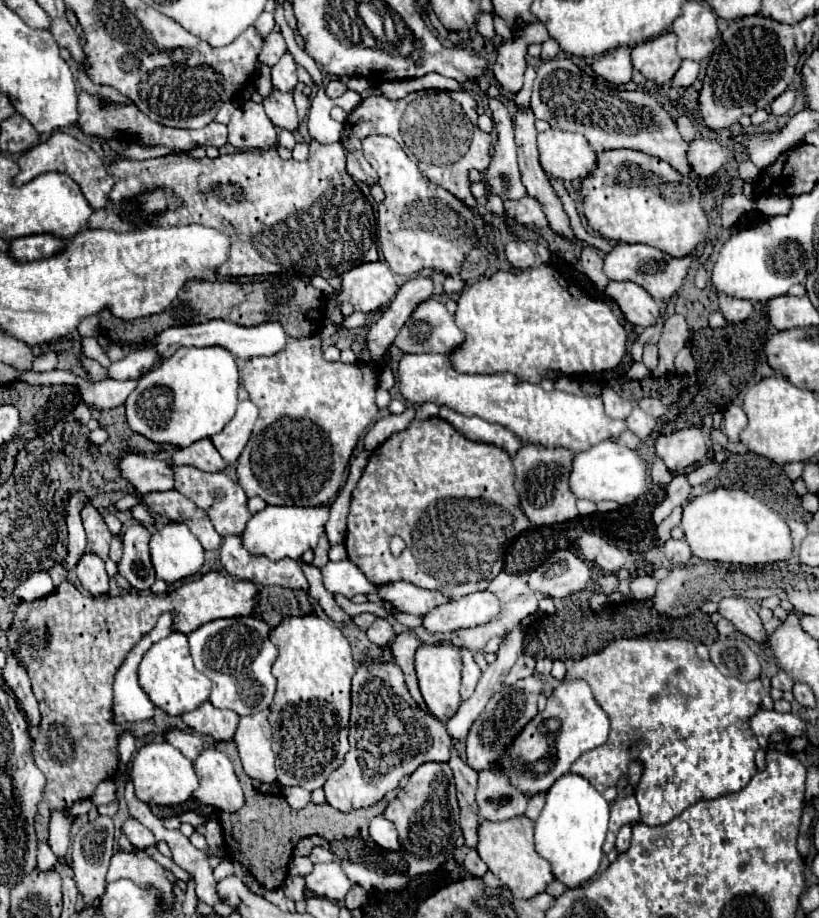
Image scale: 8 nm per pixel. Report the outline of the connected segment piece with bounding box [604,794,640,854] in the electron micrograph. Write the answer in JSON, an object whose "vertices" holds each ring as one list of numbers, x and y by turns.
{"vertices":[[634,794,612,802,610,804,610,828,608,828,608,836,604,842,604,852,608,854,614,848,616,834,624,824,632,824,638,820,640,820,640,812,638,812,638,802,636,802]]}

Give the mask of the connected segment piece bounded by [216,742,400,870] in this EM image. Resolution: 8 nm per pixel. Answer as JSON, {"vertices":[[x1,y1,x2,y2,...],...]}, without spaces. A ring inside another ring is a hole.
{"vertices":[[222,742,222,744,216,744,216,748,232,760,232,764,236,766,236,776,244,788,246,808,242,808,242,812,234,812,234,814,220,812,220,824,224,828,224,840,226,840,228,852,232,854,232,858,236,862,244,864,248,870,288,870,292,850,298,844,298,840,304,836,318,834,318,836,326,838,328,842,342,840,342,838,368,838,368,822,374,816,382,814,386,810,388,802,396,798,400,791,398,787,388,792,378,804,368,806,368,808,360,808,354,812,340,812,336,808,330,808,330,804,318,806,312,802,310,802,310,806,306,806,298,812,296,810,292,812,292,808,284,800,284,796,274,796,274,794,266,796,266,794,260,794,252,788,250,778,242,770,242,762,240,762,234,742]]}

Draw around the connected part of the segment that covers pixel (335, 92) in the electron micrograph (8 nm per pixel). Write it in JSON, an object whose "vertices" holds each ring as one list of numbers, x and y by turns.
{"vertices":[[330,80,328,86,326,86,326,96,338,98,338,96,342,96,346,90,348,90,348,88,346,88,346,84,344,84,342,80]]}

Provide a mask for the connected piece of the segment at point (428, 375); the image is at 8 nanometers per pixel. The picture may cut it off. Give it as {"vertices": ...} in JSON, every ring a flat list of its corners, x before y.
{"vertices":[[404,354,398,364,398,384,400,384,400,394,410,402,410,404,424,404,424,402,434,402,438,406,448,406,460,414,466,416,480,416,488,422,496,422,514,436,518,436,522,442,532,442,532,444,544,444,544,446,564,446,574,452,588,450,596,446,602,440,610,440,612,436,618,436,622,430,626,430,624,420,614,420,604,414,602,398,588,398,588,396,576,396,560,390,544,392,540,384,530,384,530,382,518,382,512,374,462,374,456,372,454,366,450,364,448,356,442,354]]}

